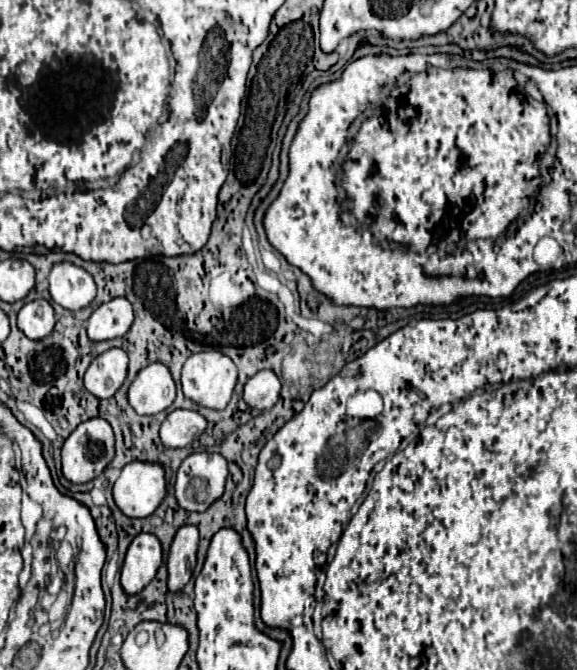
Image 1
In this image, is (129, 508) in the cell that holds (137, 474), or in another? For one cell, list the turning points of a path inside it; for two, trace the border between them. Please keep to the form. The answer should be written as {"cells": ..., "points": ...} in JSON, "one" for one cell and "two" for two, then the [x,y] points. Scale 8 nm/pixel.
{"cells":"one","points":[[136,492]]}

